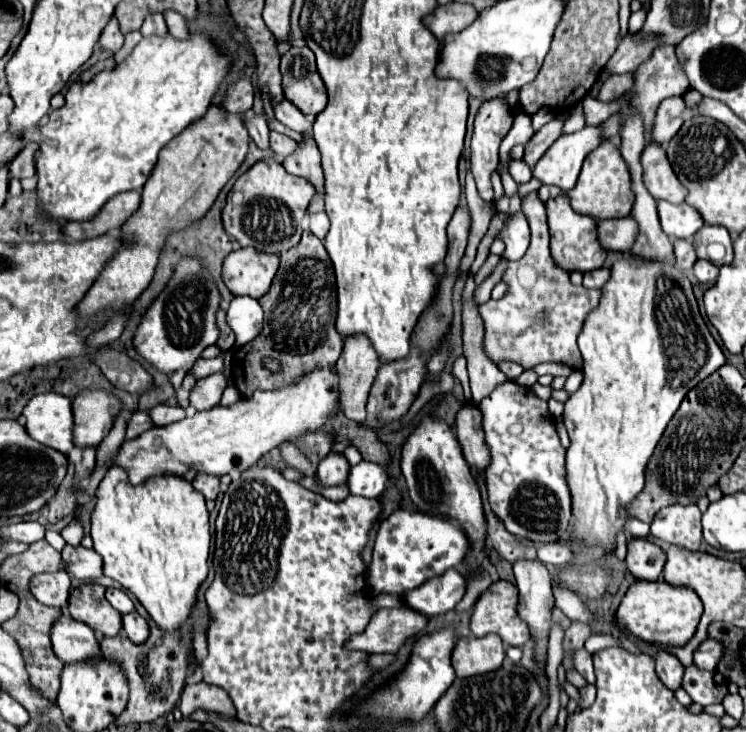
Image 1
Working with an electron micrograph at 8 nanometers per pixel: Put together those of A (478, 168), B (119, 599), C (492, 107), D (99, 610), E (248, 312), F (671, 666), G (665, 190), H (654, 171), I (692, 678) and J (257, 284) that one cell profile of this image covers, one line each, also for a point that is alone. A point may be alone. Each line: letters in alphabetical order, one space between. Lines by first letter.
A C
B
D
E
F
G H
I
J

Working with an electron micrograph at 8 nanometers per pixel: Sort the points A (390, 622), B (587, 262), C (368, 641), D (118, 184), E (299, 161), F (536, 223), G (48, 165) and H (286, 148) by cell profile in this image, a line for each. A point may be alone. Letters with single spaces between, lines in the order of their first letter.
A C
B
D G
E
F
H

